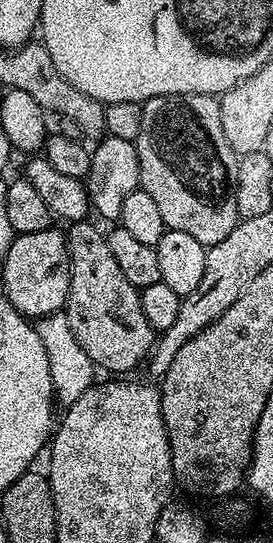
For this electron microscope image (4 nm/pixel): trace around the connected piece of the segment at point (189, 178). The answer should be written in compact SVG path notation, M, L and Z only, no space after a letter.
M174 94L155 96L143 101L142 134L138 134L134 143L138 150L140 187L146 194L150 194L150 199L158 206L165 229L182 230L182 234L191 234L206 246L222 242L234 230L241 221L236 197L240 162L222 130L220 102L217 97Z

